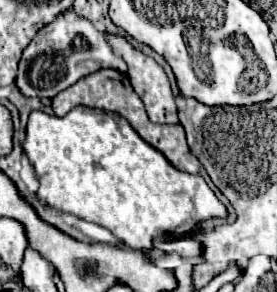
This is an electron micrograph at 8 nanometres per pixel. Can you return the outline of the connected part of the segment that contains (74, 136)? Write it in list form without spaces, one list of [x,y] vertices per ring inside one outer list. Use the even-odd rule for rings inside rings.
[[[76,106],[66,116],[58,118],[54,114],[44,114],[42,110],[30,112],[26,136],[22,140],[22,150],[28,156],[40,188],[36,196],[44,200],[48,206],[74,214],[84,220],[96,222],[110,232],[114,232],[120,240],[124,240],[134,250],[152,248],[154,236],[184,236],[194,230],[194,226],[206,218],[226,216],[224,204],[214,196],[202,176],[186,174],[176,170],[164,154],[146,144],[126,118],[120,114],[104,112],[98,108]]]

